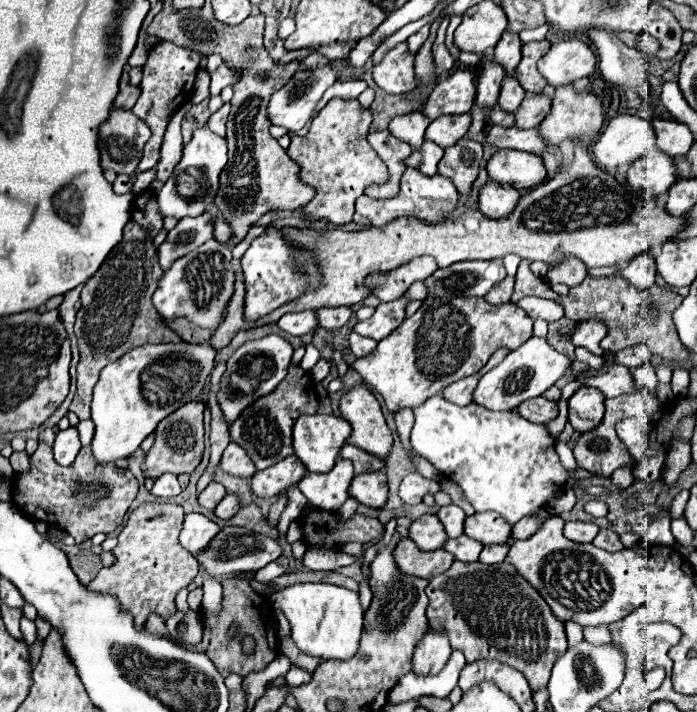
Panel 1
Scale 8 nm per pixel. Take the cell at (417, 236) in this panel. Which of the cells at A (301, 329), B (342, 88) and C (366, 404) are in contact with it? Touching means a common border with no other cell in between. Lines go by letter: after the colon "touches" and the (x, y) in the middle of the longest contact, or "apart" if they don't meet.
A: touches (295, 311)
B: apart
C: apart

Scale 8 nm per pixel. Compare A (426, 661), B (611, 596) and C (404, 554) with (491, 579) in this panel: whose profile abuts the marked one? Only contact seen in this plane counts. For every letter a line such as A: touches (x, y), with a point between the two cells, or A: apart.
A: touches (445, 635)
B: touches (535, 591)
C: touches (444, 571)

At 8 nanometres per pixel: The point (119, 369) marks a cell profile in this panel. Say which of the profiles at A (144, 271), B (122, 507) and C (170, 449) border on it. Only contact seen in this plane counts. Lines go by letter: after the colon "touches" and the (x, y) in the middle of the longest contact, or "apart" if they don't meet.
A: touches (120, 357)
B: touches (95, 460)
C: touches (175, 411)

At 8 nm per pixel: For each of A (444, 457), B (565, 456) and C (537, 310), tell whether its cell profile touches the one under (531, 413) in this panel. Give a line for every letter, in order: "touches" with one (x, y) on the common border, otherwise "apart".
A: touches (530, 421)
B: apart
C: apart

